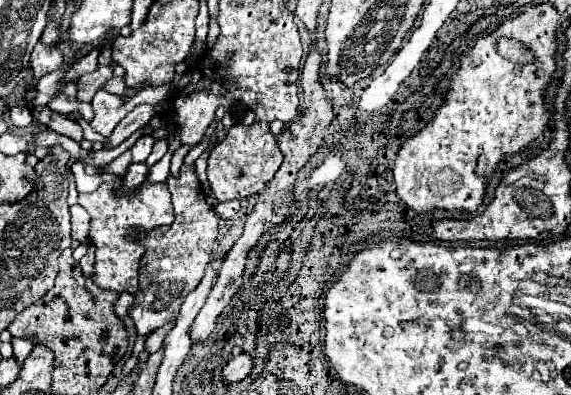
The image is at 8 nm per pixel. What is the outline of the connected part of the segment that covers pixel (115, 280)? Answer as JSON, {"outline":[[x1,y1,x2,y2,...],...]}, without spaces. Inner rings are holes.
{"outline":[[116,179,112,183,102,183,94,193,78,195,78,205,82,205,92,217,90,243,96,249,96,271,92,277,94,283,100,285,102,289,134,295,138,291,140,259,146,253,146,247,138,243,134,233,172,225,174,213,172,213,170,191,166,189,166,183,144,181,132,193,116,195,116,191,122,187,122,183,124,183,124,179]]}

